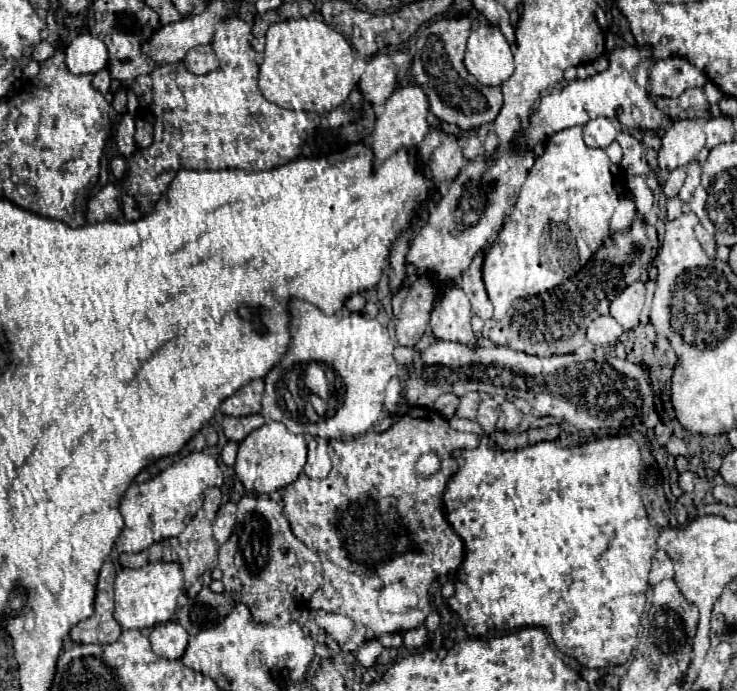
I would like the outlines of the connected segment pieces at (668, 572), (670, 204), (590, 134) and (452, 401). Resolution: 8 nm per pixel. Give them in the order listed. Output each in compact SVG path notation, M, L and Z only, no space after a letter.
M658 550L652 558L652 570L650 570L650 576L648 576L648 584L656 586L658 582L662 582L666 578L672 578L672 576L674 576L672 562L668 560L668 556L662 550Z
M678 196L666 198L666 218L668 218L668 220L678 218L682 212L684 212L684 204L682 204L682 200L680 200Z
M594 118L584 126L584 144L588 148L606 148L616 140L620 132L620 124L608 118Z
M446 392L446 394L440 394L434 408L446 418L450 420L454 414L456 414L456 408L458 408L458 396L452 394L452 392Z

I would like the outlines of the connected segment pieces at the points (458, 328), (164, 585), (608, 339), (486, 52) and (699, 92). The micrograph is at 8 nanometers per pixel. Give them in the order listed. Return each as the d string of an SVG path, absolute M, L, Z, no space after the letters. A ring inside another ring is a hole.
M444 282L440 288L440 296L428 318L432 334L440 340L458 340L474 346L476 338L470 328L472 312L468 296L452 282Z
M150 562L144 568L122 568L114 578L114 620L120 628L144 630L168 622L183 593L183 574L176 564Z
M608 314L598 316L596 320L592 320L586 328L586 340L592 344L600 344L600 346L612 346L620 336L624 334L622 326L610 318Z
M481 25L470 32L464 64L478 82L500 86L512 72L512 46L496 26Z
M690 88L686 90L680 98L678 98L680 106L684 110L690 110L690 108L704 108L706 106L706 96L704 96L704 90L702 88Z

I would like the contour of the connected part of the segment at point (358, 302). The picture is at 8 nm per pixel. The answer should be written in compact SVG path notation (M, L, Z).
M360 292L348 296L346 302L344 302L344 306L346 306L348 310L352 310L352 312L360 312L360 310L364 308L364 304L366 304L366 298L364 298Z

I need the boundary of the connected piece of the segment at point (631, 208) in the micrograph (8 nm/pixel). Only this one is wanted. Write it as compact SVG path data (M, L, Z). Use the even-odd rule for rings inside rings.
M622 198L616 212L610 218L610 230L626 230L630 228L630 224L634 222L634 214L636 214L636 204L632 198Z

